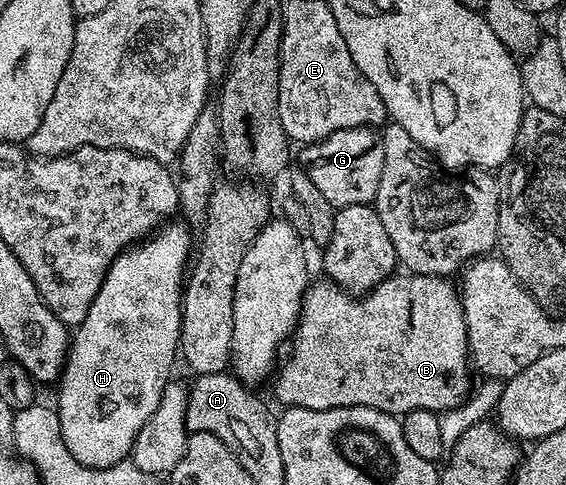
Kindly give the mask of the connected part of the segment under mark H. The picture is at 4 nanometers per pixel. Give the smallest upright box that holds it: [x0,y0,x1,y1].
[54,225,194,468]

